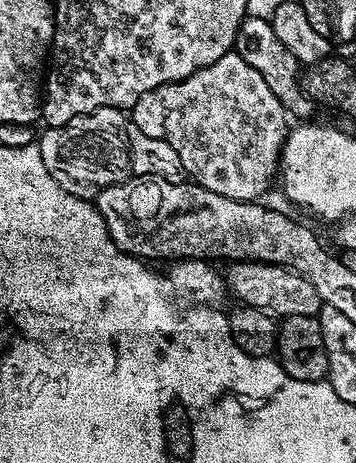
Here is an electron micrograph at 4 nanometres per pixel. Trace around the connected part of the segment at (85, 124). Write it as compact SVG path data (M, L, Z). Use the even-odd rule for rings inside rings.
M99 107L71 119L65 125L46 128L46 133L39 137L43 167L51 171L51 179L55 179L63 191L73 193L76 197L88 198L108 185L118 185L131 173L129 127L130 122L122 110Z

